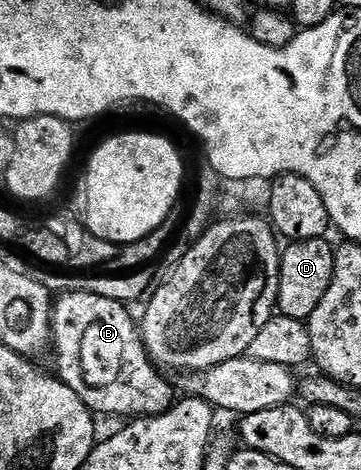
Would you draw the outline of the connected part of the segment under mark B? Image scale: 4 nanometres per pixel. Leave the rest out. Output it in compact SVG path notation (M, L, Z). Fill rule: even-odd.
M69 290L65 294L57 294L53 304L53 336L51 339L51 354L57 357L56 377L67 384L67 388L71 388L71 392L75 392L75 396L79 396L79 400L83 400L83 404L88 410L93 411L94 415L101 414L129 414L128 416L140 416L143 418L153 418L157 414L167 412L174 404L175 386L164 378L166 375L155 365L149 353L145 351L145 343L141 340L138 323L135 318L129 315L130 307L124 302L116 302L115 300L107 300L107 296L95 296L91 290Z

